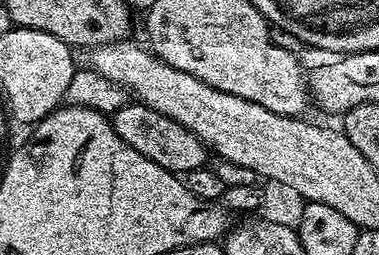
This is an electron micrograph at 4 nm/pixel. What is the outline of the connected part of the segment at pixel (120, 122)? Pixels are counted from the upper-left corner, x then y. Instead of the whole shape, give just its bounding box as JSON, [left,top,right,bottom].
[109,103,209,175]

